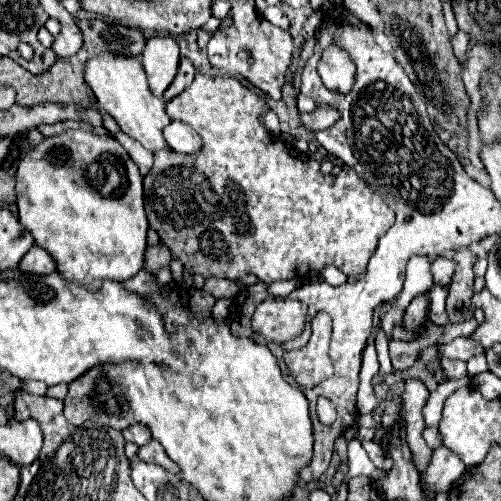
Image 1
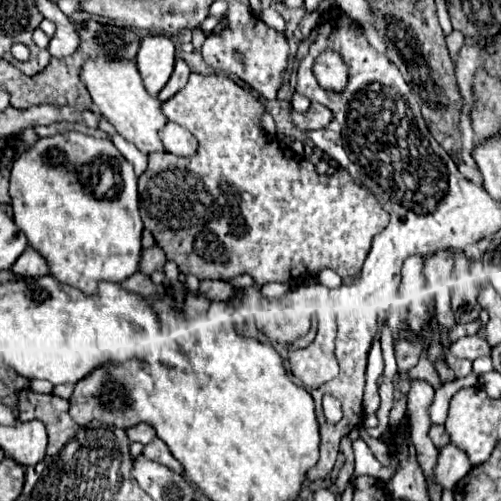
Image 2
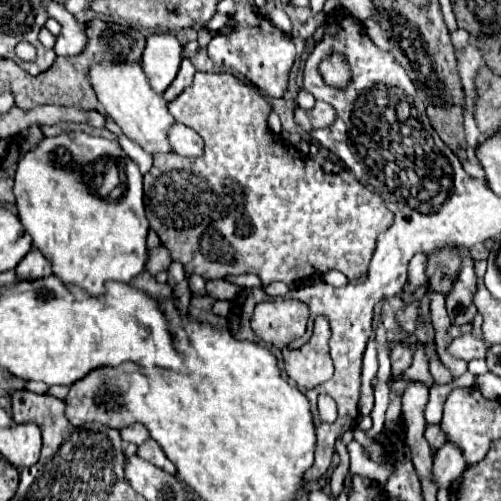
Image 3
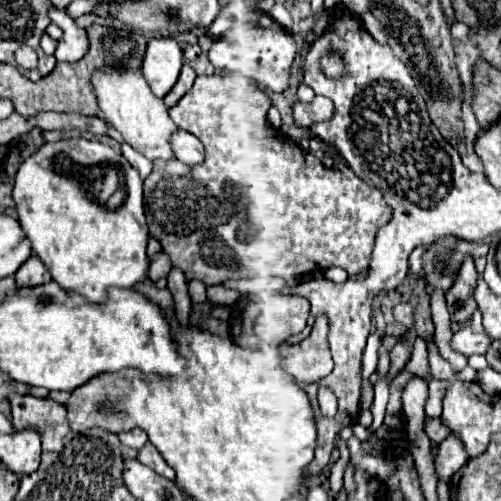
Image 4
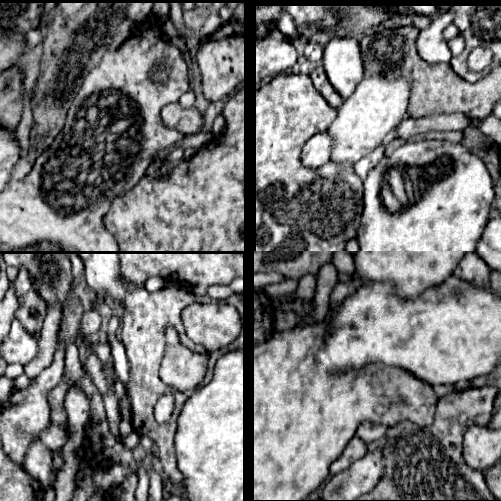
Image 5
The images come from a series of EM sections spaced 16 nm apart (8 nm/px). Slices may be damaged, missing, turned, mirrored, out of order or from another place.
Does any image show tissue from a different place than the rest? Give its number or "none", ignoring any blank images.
none

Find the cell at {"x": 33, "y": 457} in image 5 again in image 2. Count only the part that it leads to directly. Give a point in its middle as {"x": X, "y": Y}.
{"x": 452, "y": 466}

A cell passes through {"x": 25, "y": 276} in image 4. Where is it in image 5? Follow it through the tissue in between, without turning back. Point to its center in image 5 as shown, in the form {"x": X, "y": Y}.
{"x": 471, "y": 269}

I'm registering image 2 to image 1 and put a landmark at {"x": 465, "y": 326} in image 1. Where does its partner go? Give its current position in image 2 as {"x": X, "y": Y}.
{"x": 470, "y": 325}

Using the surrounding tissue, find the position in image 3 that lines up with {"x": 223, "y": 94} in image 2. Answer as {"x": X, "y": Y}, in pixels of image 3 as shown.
{"x": 228, "y": 93}

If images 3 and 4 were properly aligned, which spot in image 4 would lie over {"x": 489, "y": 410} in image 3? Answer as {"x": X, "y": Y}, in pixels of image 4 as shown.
{"x": 489, "y": 405}

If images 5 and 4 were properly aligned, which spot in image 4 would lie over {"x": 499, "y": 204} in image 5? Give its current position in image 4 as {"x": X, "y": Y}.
{"x": 6, "y": 203}

